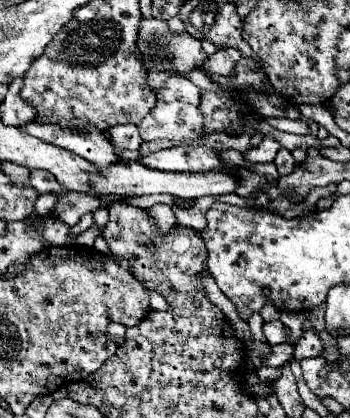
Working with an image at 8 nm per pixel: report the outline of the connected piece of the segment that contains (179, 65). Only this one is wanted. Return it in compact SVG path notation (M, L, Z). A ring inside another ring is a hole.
M145 18L139 22L139 34L137 34L137 52L141 58L141 64L147 72L159 70L159 72L189 72L193 68L203 68L209 56L205 54L201 42L193 38L191 34L175 34L169 30L165 20Z

